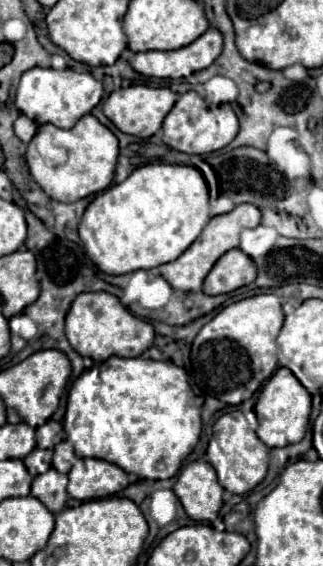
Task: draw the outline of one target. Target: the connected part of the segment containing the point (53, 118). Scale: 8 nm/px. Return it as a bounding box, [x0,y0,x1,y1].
[17,68,103,128]

